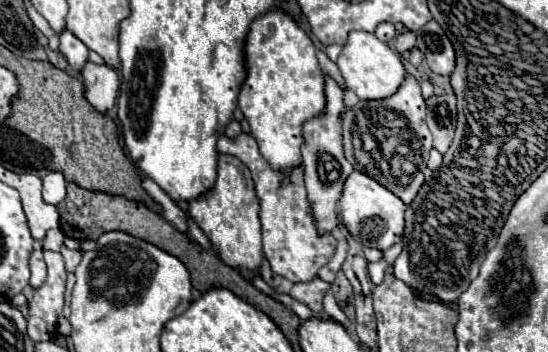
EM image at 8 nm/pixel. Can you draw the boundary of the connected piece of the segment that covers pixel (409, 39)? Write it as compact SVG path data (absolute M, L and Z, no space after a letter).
M407 30L407 32L403 32L403 34L399 34L397 38L395 38L395 48L397 48L397 52L407 52L407 50L411 50L415 46L415 34L411 32L411 30Z

